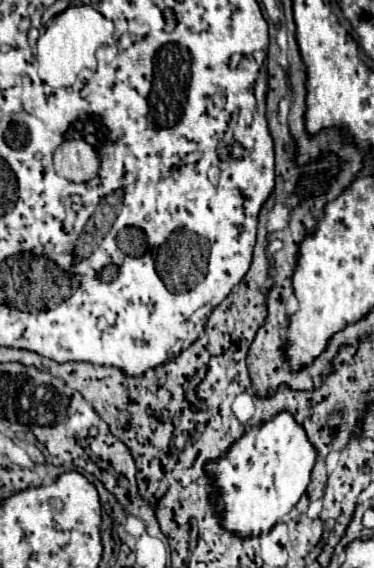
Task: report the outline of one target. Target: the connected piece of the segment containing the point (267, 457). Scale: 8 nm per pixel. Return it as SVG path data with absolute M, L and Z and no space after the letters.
M281 412L271 422L245 432L223 458L205 468L207 474L217 478L215 482L221 490L221 494L215 496L215 508L217 512L223 512L223 526L241 536L255 536L271 530L305 494L313 464L315 450L309 444L305 430L289 412Z

